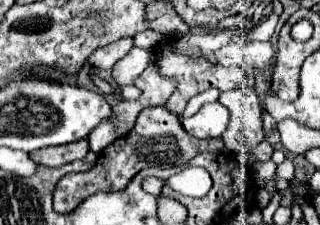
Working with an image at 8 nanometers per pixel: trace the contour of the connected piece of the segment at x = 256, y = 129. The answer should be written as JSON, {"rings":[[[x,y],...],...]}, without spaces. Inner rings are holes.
{"rings":[[[240,88],[222,92],[220,102],[230,110],[230,124],[222,136],[228,152],[248,152],[266,138],[262,128],[262,106],[256,90]]]}

